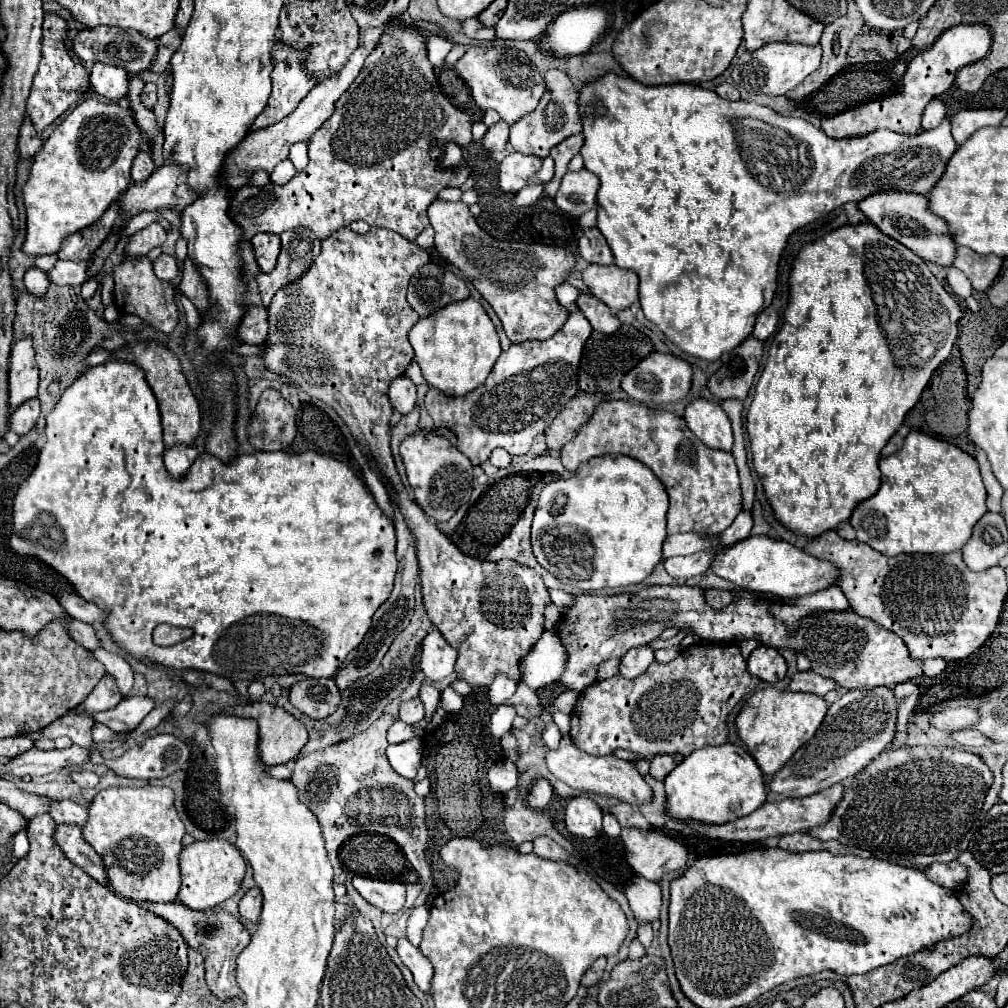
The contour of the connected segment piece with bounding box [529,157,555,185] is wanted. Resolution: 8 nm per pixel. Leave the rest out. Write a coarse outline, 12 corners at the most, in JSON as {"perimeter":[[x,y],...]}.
{"perimeter":[[553,159],[543,161],[529,183],[547,185],[555,175]]}

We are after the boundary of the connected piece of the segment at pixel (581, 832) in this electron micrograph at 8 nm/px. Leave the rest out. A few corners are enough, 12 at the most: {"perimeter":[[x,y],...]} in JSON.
{"perimeter":[[589,795],[565,808],[571,835],[595,839],[603,833],[601,807]]}

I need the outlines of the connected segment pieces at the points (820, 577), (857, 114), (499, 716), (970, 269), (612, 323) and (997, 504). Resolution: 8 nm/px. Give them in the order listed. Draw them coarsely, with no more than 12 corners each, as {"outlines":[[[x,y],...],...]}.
{"outlines":[[[749,537],[711,571],[781,599],[839,583],[833,563],[791,543]],[[947,29],[901,77],[901,91],[823,117],[833,139],[875,129],[915,135],[927,103],[987,55],[991,29]],[[511,705],[497,707],[489,725],[493,737],[511,731],[515,709]],[[957,247],[953,267],[975,291],[987,291],[1003,259]],[[585,291],[577,307],[599,333],[613,335],[621,327],[605,303]],[[977,447],[977,463],[987,487],[987,509],[1003,513],[1003,487],[991,471],[989,459]]]}

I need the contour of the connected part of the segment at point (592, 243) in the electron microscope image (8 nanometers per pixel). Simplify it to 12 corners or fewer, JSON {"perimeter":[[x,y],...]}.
{"perimeter":[[597,227],[583,231],[577,249],[587,263],[611,265],[611,247]]}

